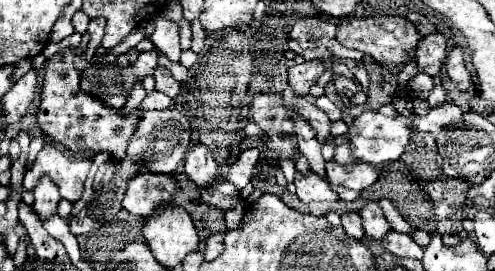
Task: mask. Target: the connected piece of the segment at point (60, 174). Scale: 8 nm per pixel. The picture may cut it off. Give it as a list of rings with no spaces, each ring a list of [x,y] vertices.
[[[42,150],[32,168],[24,176],[24,188],[34,190],[40,178],[48,176],[60,190],[62,198],[78,202],[84,194],[84,182],[90,172],[92,158],[88,156],[68,156],[62,150]]]

